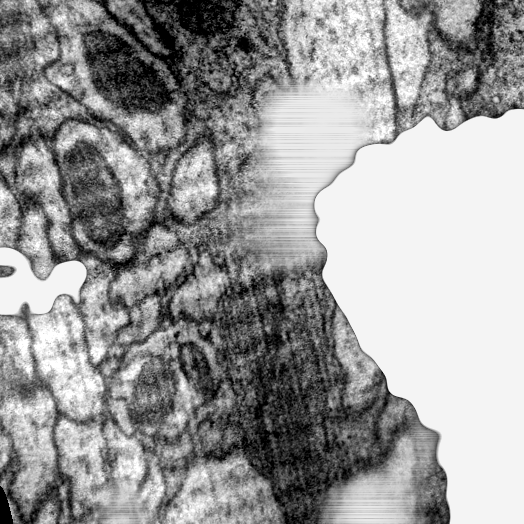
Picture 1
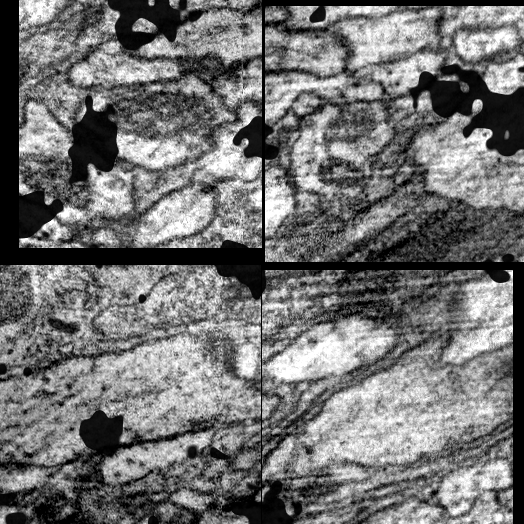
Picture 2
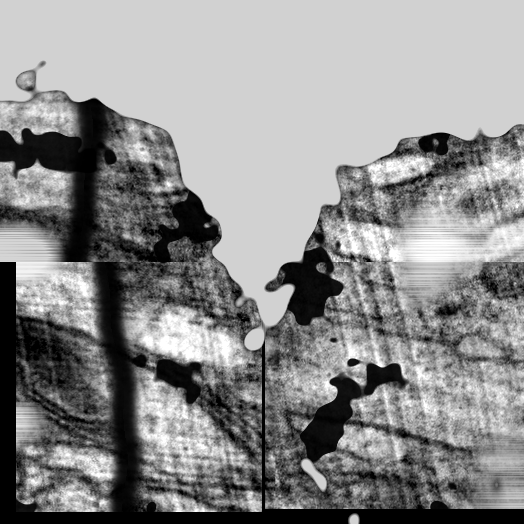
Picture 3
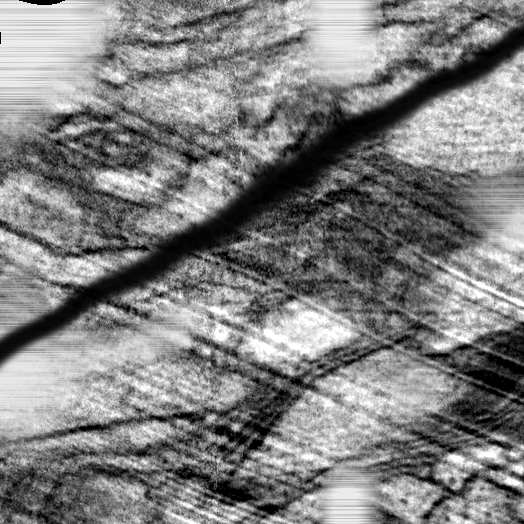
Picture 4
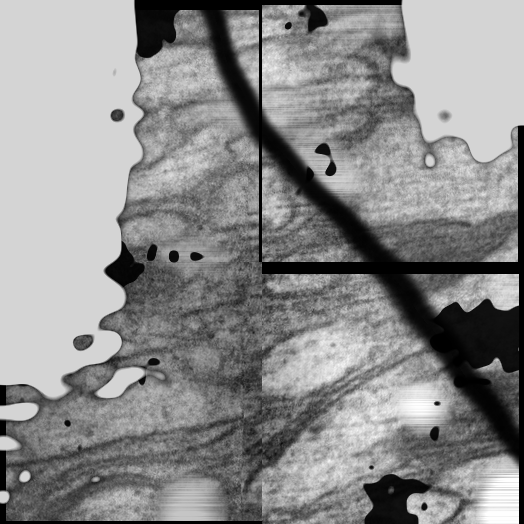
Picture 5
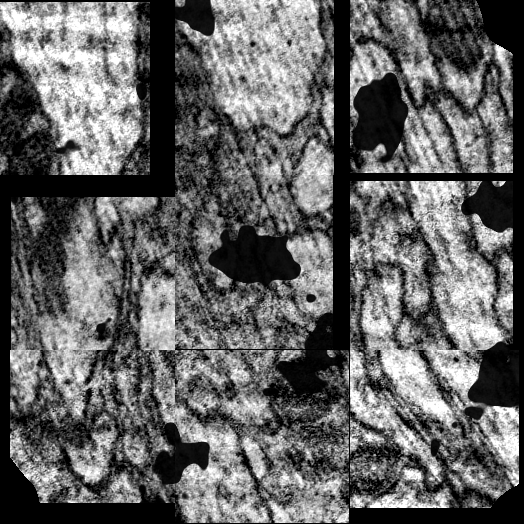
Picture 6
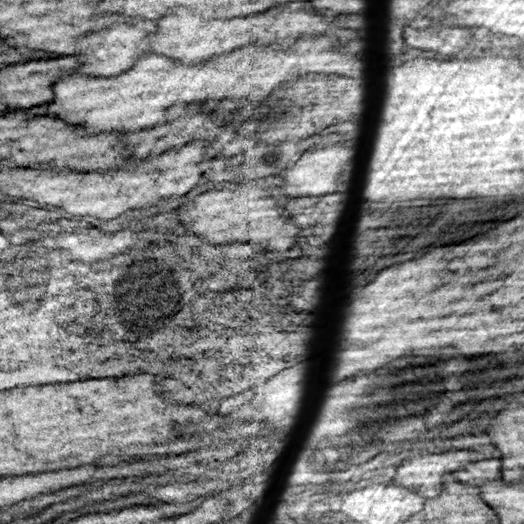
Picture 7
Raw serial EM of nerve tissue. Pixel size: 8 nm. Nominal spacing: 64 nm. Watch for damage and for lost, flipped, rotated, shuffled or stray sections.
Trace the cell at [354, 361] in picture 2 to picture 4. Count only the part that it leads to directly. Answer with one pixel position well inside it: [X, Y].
[302, 331]

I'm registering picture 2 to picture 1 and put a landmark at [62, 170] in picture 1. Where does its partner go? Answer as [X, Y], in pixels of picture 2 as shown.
[130, 89]

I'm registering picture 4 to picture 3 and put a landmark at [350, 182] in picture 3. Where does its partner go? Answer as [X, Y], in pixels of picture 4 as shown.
[181, 204]

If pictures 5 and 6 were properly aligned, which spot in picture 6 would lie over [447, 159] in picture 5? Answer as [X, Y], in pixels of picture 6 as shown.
[246, 16]

